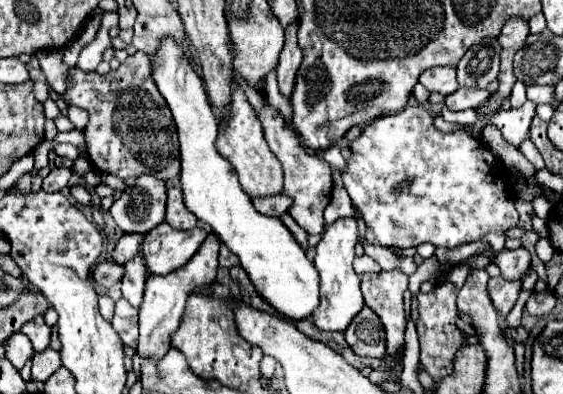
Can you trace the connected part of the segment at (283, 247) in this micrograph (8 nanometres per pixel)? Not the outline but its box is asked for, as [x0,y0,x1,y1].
[151,39,319,323]

